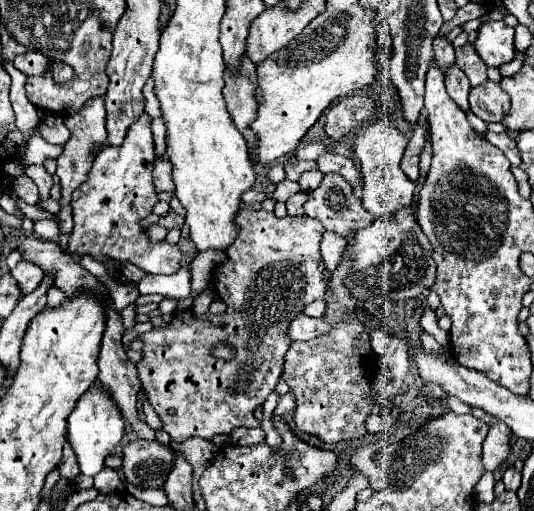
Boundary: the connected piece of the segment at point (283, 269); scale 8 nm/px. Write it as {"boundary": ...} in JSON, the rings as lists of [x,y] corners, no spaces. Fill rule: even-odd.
{"boundary":[[[242,209],[236,217],[240,233],[236,241],[226,249],[228,261],[214,267],[212,287],[220,299],[228,305],[226,315],[196,315],[194,311],[182,311],[174,315],[168,327],[154,327],[148,333],[138,335],[142,341],[142,359],[136,363],[138,379],[150,405],[162,421],[162,429],[172,437],[174,443],[182,443],[190,437],[214,439],[216,435],[230,435],[236,427],[258,427],[254,419],[254,409],[264,403],[266,395],[274,391],[280,369],[284,363],[284,353],[290,347],[284,335],[290,319],[294,319],[308,303],[322,299],[326,291],[326,281],[330,279],[324,261],[320,257],[320,239],[324,227],[310,217],[290,217],[276,219],[274,213],[264,209]],[[228,341],[236,347],[238,355],[232,361],[222,361],[210,355],[214,343]],[[174,409],[176,415],[168,411]]]}

